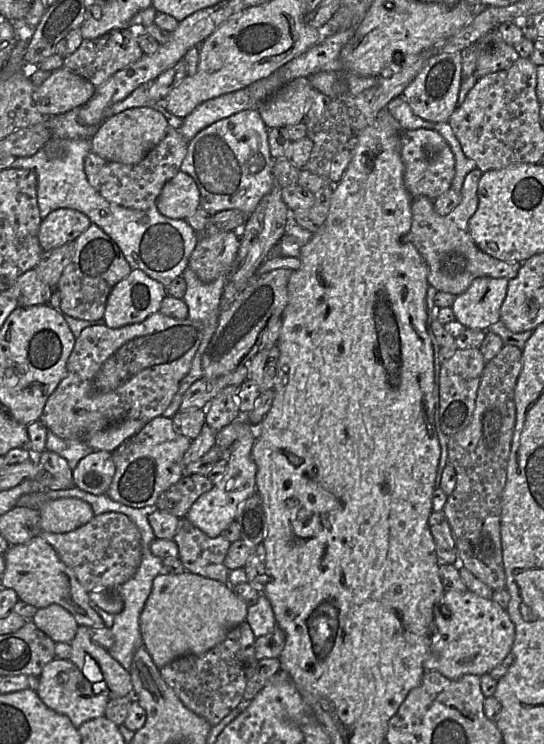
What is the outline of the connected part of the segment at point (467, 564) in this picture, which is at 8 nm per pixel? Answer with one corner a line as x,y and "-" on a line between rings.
504,345
501,351
486,362
477,392
475,409
468,426
449,437
448,461
456,473
456,485
447,497
443,513
446,515
459,556
459,567
464,567
493,591
506,589
501,546
502,497
507,479
507,465
516,422
514,391
523,366
522,350
517,346

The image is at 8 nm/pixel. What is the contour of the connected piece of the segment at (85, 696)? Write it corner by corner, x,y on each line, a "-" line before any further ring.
54,659
47,663
38,676
36,693
47,707
57,713
66,715
75,728
84,722
105,715
109,701
106,682
91,683
77,666
69,659

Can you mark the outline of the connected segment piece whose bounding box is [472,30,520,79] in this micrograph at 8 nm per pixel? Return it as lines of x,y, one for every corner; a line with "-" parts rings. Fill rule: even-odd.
497,30
490,31
474,45
478,59
472,76
477,76
478,79
511,67
520,57
515,47
508,45

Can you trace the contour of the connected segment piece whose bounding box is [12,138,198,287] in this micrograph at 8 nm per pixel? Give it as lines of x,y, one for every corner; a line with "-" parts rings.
64,138
61,144
62,157
49,158
41,149
35,155
17,158
12,164
13,169
28,169
36,173
40,217
44,219
52,211
61,208
77,210
119,246
132,270
141,270
165,287
182,276
198,241
198,234
186,220
163,216
156,203
145,211
138,211
108,202
89,184
84,171
85,157
91,152
90,140

